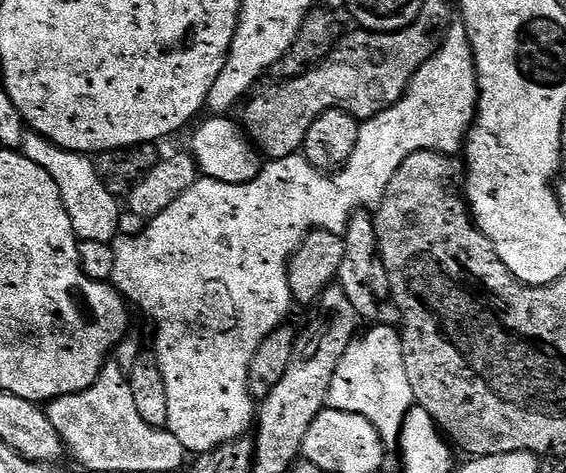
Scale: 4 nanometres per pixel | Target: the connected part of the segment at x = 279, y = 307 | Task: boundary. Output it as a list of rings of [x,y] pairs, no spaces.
[[[454,25],[450,27],[441,48],[421,66],[419,73],[415,73],[415,77],[405,91],[405,96],[395,105],[387,108],[383,113],[379,113],[375,118],[364,120],[361,123],[359,141],[355,145],[355,153],[349,158],[349,162],[336,173],[329,174],[320,167],[312,167],[304,154],[298,153],[291,157],[283,157],[282,159],[266,162],[262,166],[261,172],[249,183],[224,183],[223,181],[201,177],[198,178],[195,185],[191,185],[191,189],[187,189],[187,193],[183,193],[175,201],[171,201],[171,205],[167,205],[167,209],[163,209],[163,213],[159,213],[154,219],[148,220],[144,224],[145,232],[142,235],[121,235],[115,241],[113,238],[116,237],[117,230],[121,227],[121,211],[123,215],[123,207],[122,204],[121,207],[117,204],[120,203],[118,196],[112,195],[107,189],[107,185],[103,185],[103,181],[97,172],[97,164],[90,156],[63,149],[59,145],[52,143],[50,139],[45,139],[42,135],[36,133],[26,134],[25,140],[21,143],[20,150],[31,161],[35,161],[35,165],[47,169],[47,173],[51,173],[55,185],[59,185],[59,193],[63,197],[63,205],[67,209],[67,217],[71,217],[73,232],[77,234],[78,240],[103,241],[104,243],[111,244],[115,253],[115,273],[111,280],[112,286],[116,287],[134,308],[137,306],[147,318],[153,319],[154,325],[157,326],[157,348],[155,348],[155,354],[157,363],[161,366],[161,372],[163,373],[163,385],[167,385],[167,421],[169,422],[167,429],[172,435],[179,437],[179,445],[183,445],[186,452],[204,453],[206,451],[214,451],[217,447],[222,447],[222,445],[230,443],[233,439],[242,438],[248,432],[245,430],[248,427],[250,430],[254,426],[255,400],[249,394],[247,373],[251,365],[251,357],[255,357],[255,349],[259,349],[259,345],[263,345],[266,337],[275,328],[282,326],[288,320],[285,318],[288,317],[289,310],[294,310],[295,304],[293,302],[293,294],[291,293],[291,285],[289,284],[289,260],[293,258],[293,254],[297,251],[297,246],[304,241],[310,231],[330,231],[336,235],[341,235],[345,228],[349,226],[350,219],[358,214],[359,209],[376,208],[377,204],[381,202],[381,198],[391,181],[391,177],[395,177],[399,165],[403,165],[403,161],[407,157],[411,157],[411,153],[415,153],[416,151],[440,151],[443,155],[456,156],[462,150],[463,144],[471,128],[474,126],[478,98],[477,67],[473,63],[473,50],[469,44],[468,37],[465,36],[464,26]]]

